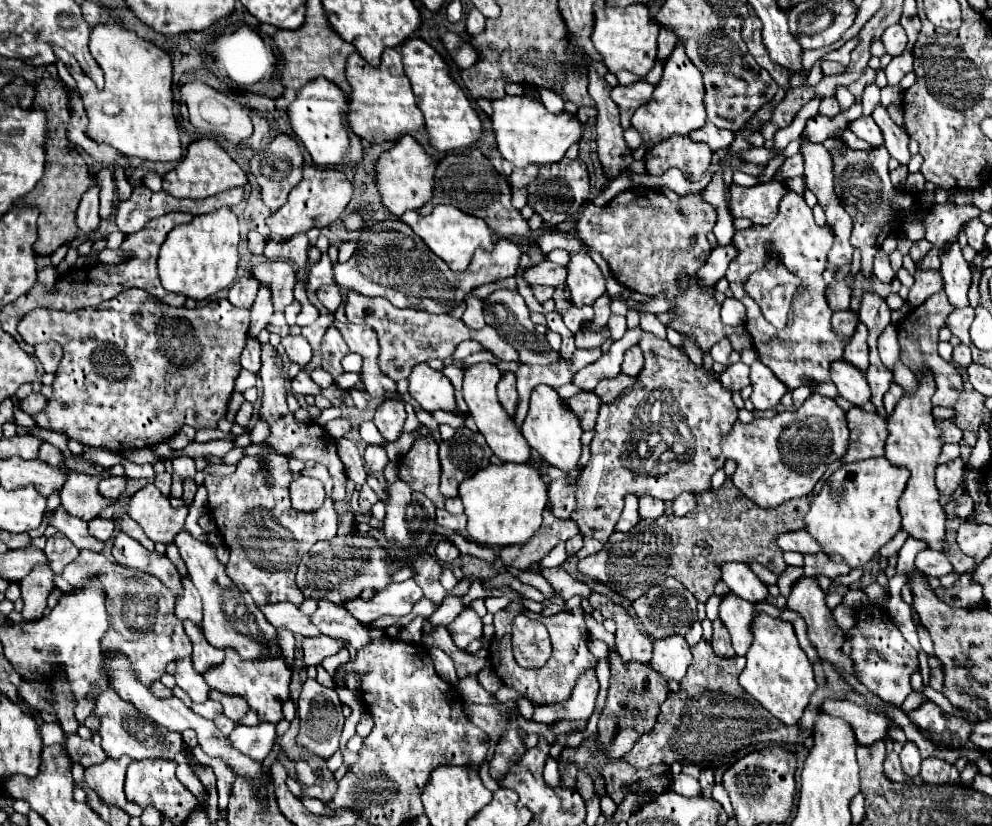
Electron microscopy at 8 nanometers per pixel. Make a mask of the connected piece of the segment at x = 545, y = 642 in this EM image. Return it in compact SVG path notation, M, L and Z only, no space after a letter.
M517 613L513 619L515 661L527 669L539 669L551 657L551 641L543 623Z

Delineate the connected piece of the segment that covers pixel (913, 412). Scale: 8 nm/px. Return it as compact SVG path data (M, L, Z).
M925 377L919 381L919 389L915 395L905 393L905 397L897 403L895 411L889 415L889 421L887 421L889 437L885 443L885 457L891 465L905 467L911 471L905 493L899 499L903 529L909 533L909 537L915 537L915 539L927 543L929 549L941 551L947 515L943 511L943 505L939 503L941 493L935 485L937 459L941 455L943 443L941 443L941 429L935 425L935 419L931 415L933 393L935 393L935 383L931 377Z

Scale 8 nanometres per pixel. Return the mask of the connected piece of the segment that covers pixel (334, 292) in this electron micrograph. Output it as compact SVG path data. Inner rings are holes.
M323 285L321 289L317 289L317 299L331 311L335 313L337 307L341 305L341 291L337 285Z

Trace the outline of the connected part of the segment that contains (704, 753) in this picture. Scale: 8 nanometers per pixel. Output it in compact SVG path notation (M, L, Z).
M701 641L699 645L695 645L691 649L693 653L693 661L687 669L687 677L683 677L681 681L681 691L677 693L669 693L667 699L661 705L661 711L657 715L657 723L655 727L645 733L643 737L639 737L633 745L633 749L629 753L625 753L621 757L621 761L629 763L629 765L637 765L637 769L649 769L653 765L673 765L675 761L681 765L693 763L699 769L719 769L721 765L727 765L733 755L737 751L741 751L747 745L755 745L755 743L803 743L805 739L813 737L813 729L805 729L805 727L787 727L781 721L777 721L769 711L765 711L759 703L755 703L755 699L751 699L749 695L745 697L743 689L737 683L739 673L745 667L745 657L731 657L731 659L721 659L717 657L713 651L711 643Z

